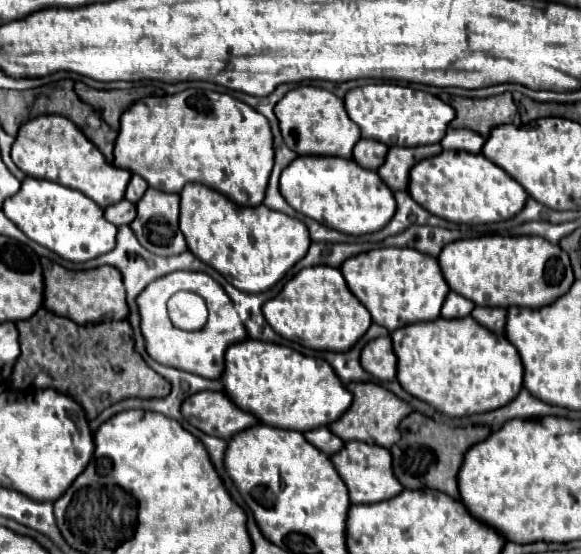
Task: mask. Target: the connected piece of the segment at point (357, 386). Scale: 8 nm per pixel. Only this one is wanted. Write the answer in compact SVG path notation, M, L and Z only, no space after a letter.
M349 383L347 389L351 393L355 393L353 405L351 409L335 423L329 425L329 429L341 437L343 441L365 441L365 443L377 443L381 447L391 447L401 439L399 433L399 423L403 421L403 417L407 417L409 413L413 413L413 407L399 399L395 393L391 393L389 389L377 385L377 383Z

